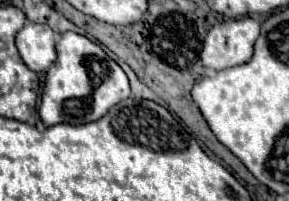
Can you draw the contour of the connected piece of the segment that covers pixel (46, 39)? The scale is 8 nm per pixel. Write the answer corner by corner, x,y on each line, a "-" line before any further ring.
26,23
16,33
16,47
24,65
36,73
46,71
54,63
54,31
48,25

